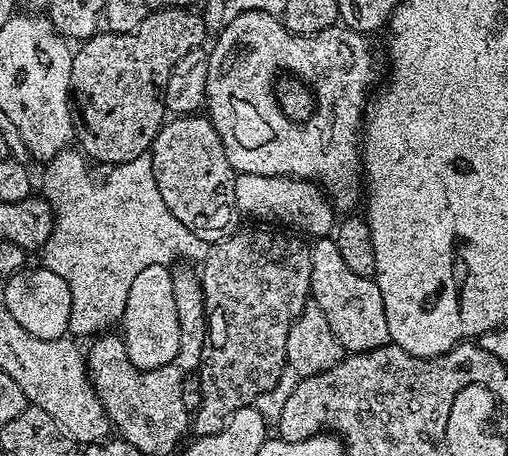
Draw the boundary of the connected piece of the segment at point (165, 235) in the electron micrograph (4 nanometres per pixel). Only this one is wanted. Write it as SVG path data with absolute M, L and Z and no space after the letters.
M65 147L44 165L43 186L39 190L53 209L54 224L51 236L39 251L39 262L45 269L63 276L67 288L71 288L68 333L93 336L112 327L109 326L112 322L120 323L127 292L131 292L131 284L143 268L150 264L171 266L178 257L183 262L204 261L209 244L183 225L165 205L149 154L102 167L92 182L75 176L77 164L72 150Z

